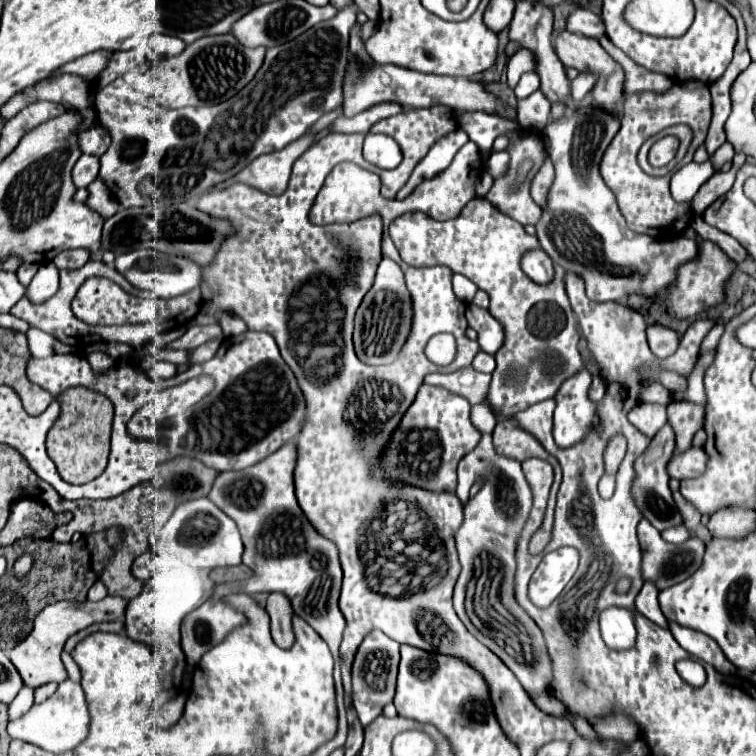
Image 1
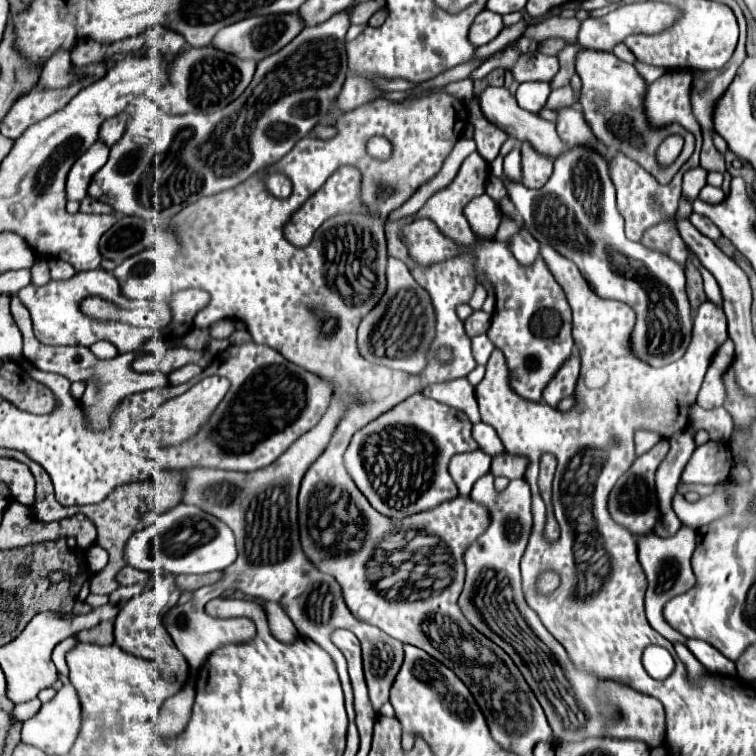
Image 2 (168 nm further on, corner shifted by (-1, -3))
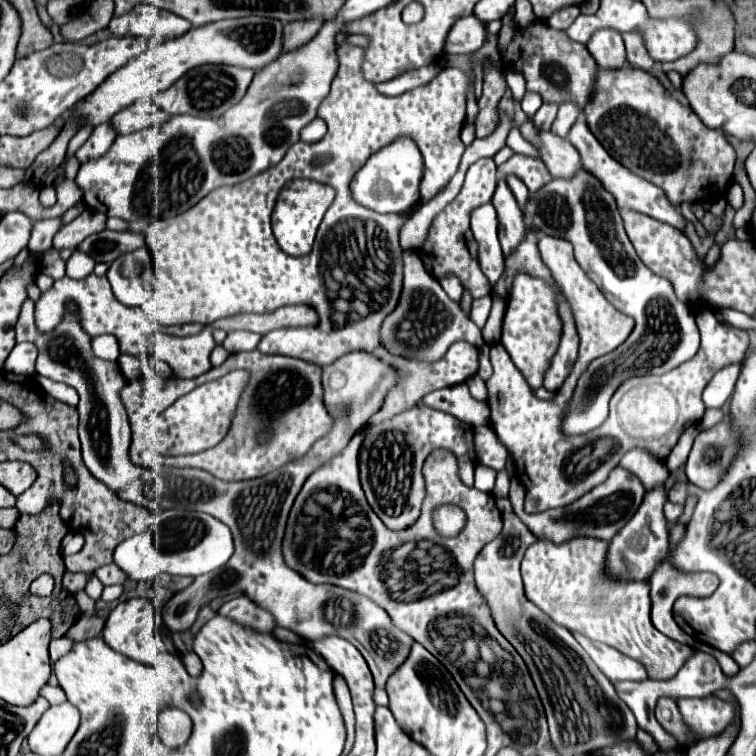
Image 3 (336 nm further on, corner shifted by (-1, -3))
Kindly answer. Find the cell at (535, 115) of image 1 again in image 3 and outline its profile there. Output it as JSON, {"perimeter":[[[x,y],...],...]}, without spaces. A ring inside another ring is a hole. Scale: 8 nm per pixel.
{"perimeter":[[[515,154],[505,164],[497,166],[497,170],[499,170],[501,178],[515,174],[531,192],[537,192],[539,188],[543,188],[545,184],[551,182],[551,174],[545,168],[545,164],[541,160],[535,160],[535,158],[523,156],[523,154]]]}

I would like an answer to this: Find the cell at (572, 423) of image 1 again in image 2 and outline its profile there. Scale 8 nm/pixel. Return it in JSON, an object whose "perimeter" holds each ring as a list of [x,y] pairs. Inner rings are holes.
{"perimeter":[[[573,356],[569,362],[565,362],[565,366],[561,366],[561,370],[557,372],[557,378],[549,382],[549,386],[545,388],[543,400],[549,406],[557,408],[563,398],[575,394],[577,378],[579,378],[579,356]]]}

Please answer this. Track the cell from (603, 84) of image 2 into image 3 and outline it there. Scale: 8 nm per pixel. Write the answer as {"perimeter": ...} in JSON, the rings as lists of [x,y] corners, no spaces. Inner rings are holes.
{"perimeter":[[[631,66],[621,70],[599,70],[595,82],[595,94],[583,112],[589,130],[609,156],[617,158],[617,162],[633,170],[633,174],[665,190],[673,206],[681,206],[683,202],[713,204],[727,194],[737,156],[723,130],[707,128],[689,106],[683,106],[679,100],[669,96],[665,86],[645,70],[635,70]]]}

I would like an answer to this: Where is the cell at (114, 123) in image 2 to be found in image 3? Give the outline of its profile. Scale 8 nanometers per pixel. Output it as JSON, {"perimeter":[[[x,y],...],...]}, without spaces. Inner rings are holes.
{"perimeter":[[[133,104],[113,116],[113,126],[117,134],[129,134],[141,128],[161,126],[163,122],[167,122],[167,118],[169,116],[153,104],[137,104],[137,106]]]}

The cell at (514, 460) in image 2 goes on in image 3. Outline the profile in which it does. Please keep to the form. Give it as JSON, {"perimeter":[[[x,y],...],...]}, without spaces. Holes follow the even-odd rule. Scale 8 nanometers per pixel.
{"perimeter":[[[501,470],[497,474],[497,482],[495,482],[495,488],[493,488],[493,494],[497,498],[505,498],[509,494],[509,474],[507,470]]]}

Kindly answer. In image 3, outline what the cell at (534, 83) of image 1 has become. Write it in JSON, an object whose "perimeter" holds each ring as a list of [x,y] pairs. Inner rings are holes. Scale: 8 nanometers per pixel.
{"perimeter":[[[527,92],[525,94],[525,98],[523,98],[523,102],[521,102],[521,108],[523,108],[523,112],[529,116],[529,118],[533,118],[533,114],[541,108],[541,96],[539,94],[533,94],[533,92]]]}

